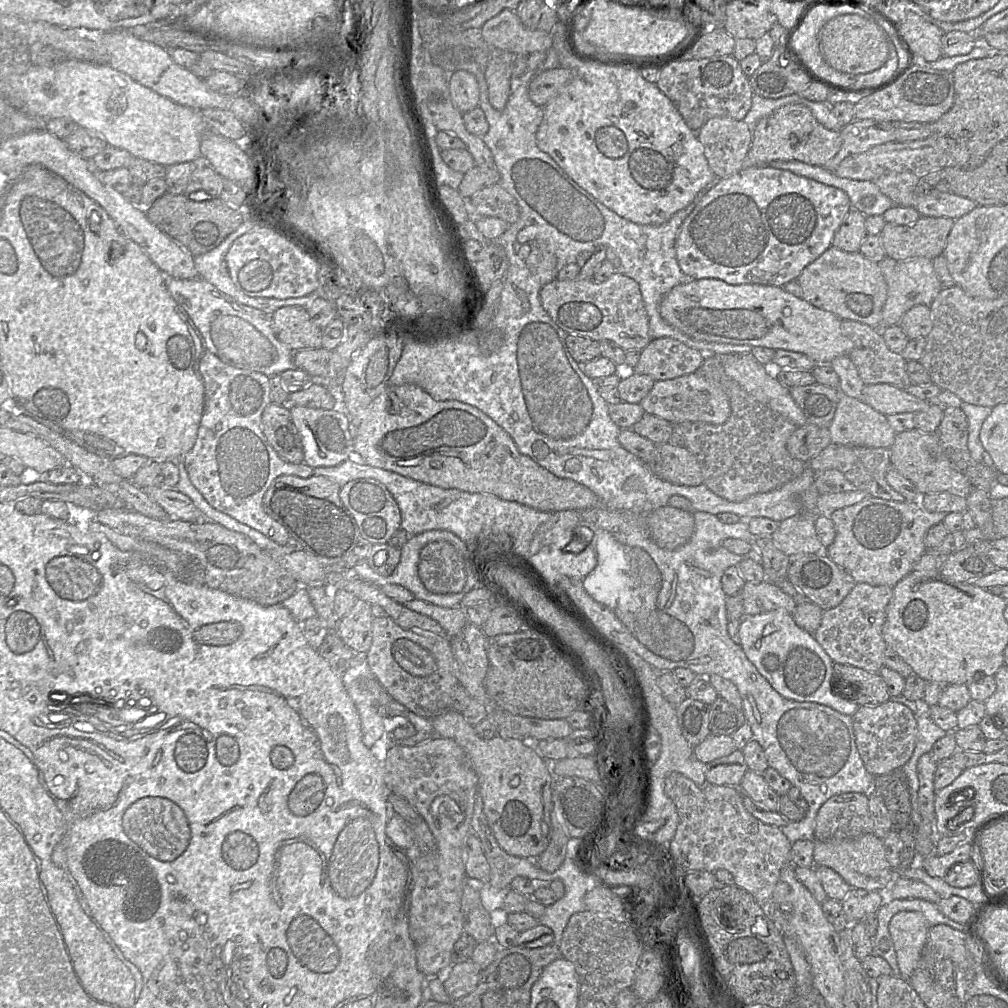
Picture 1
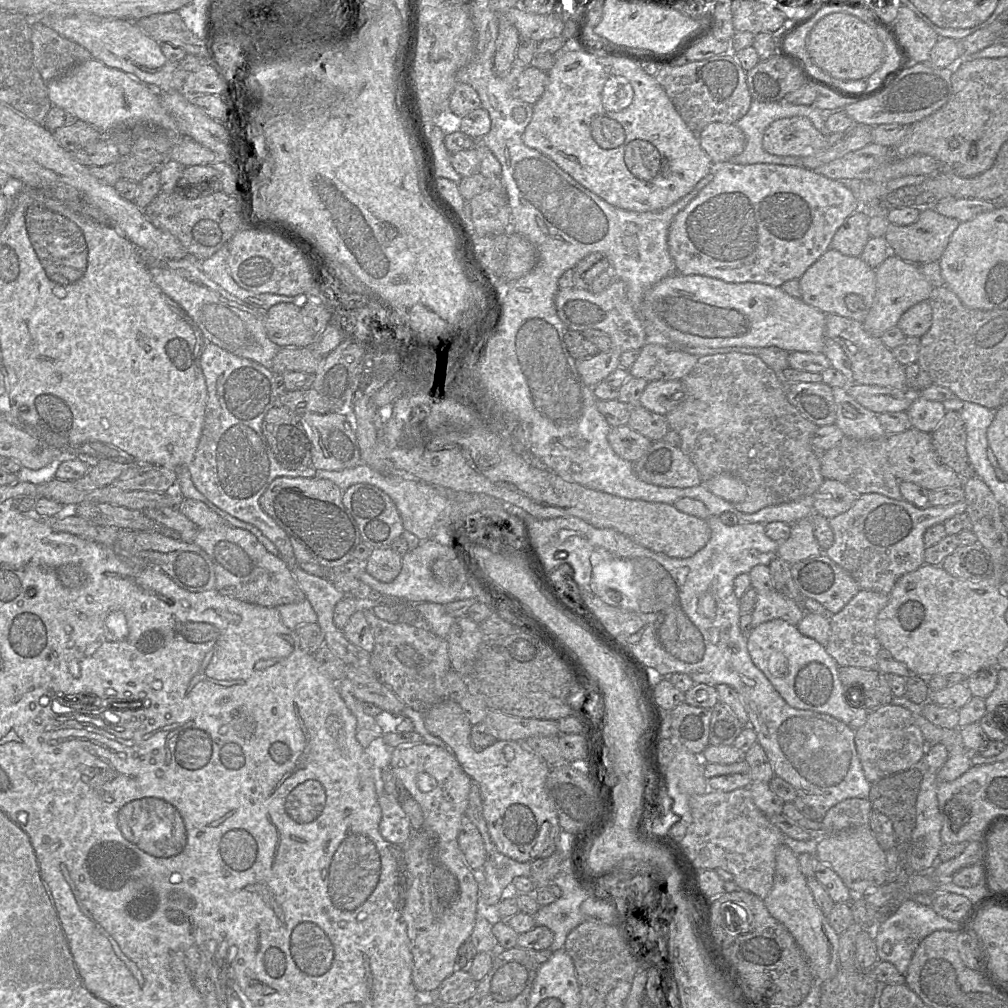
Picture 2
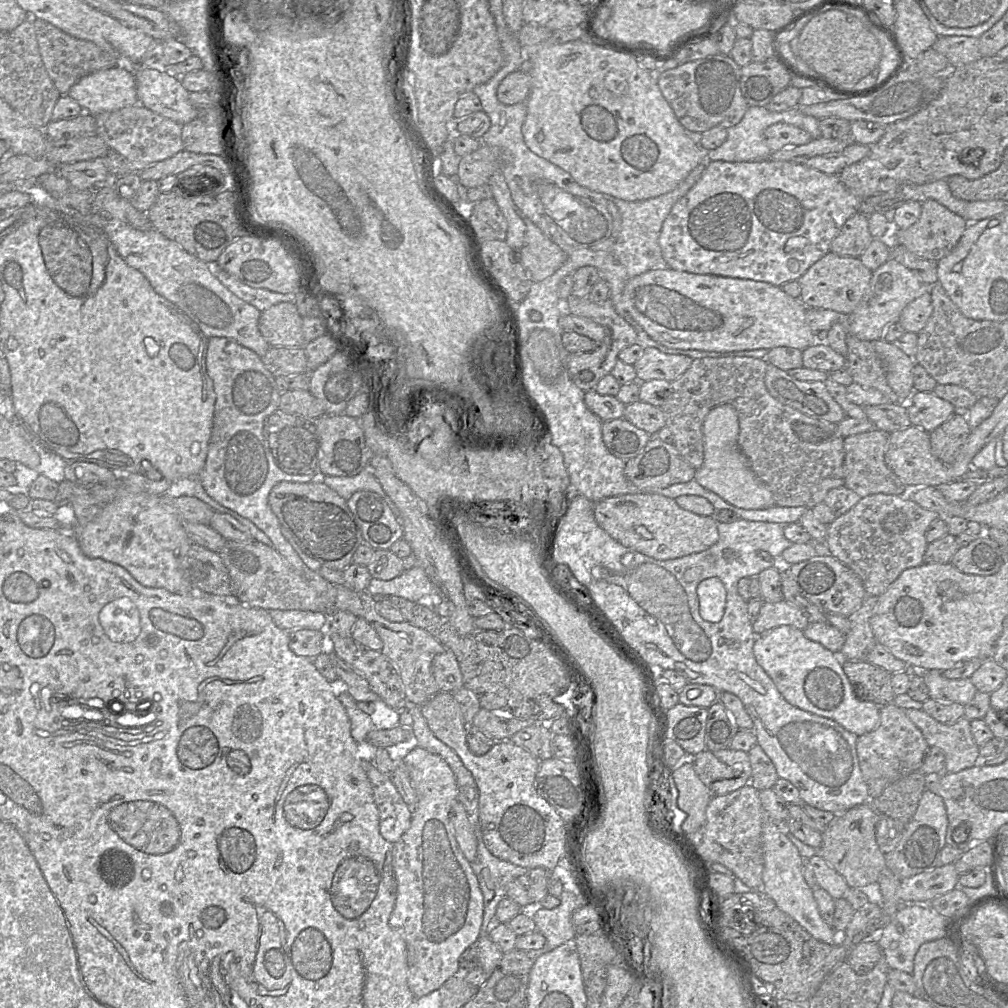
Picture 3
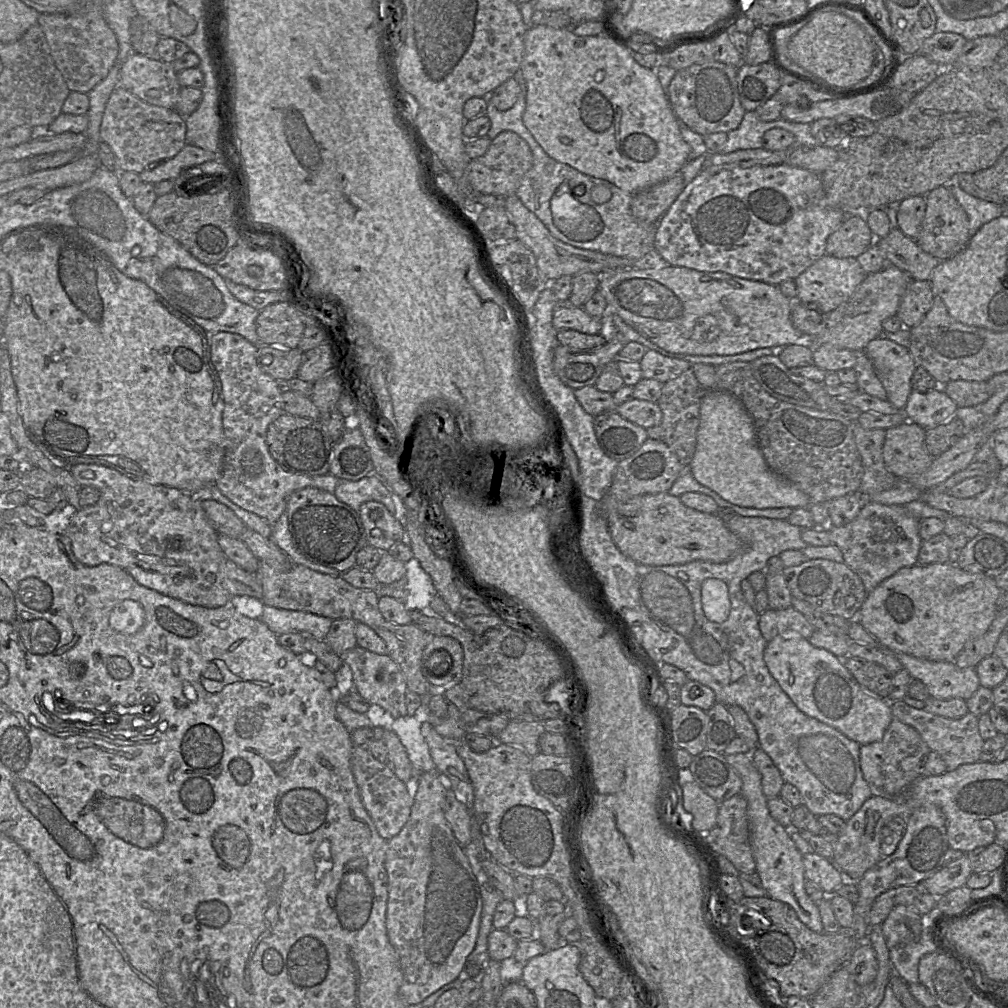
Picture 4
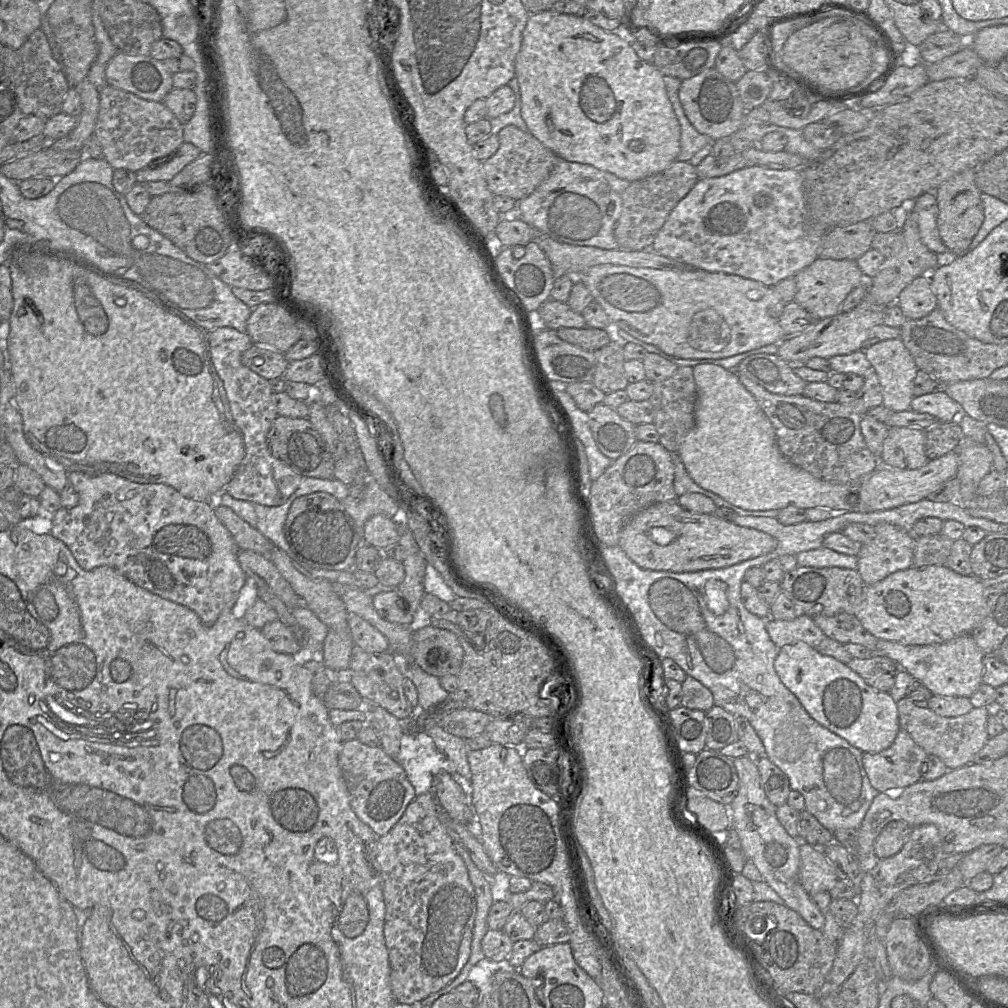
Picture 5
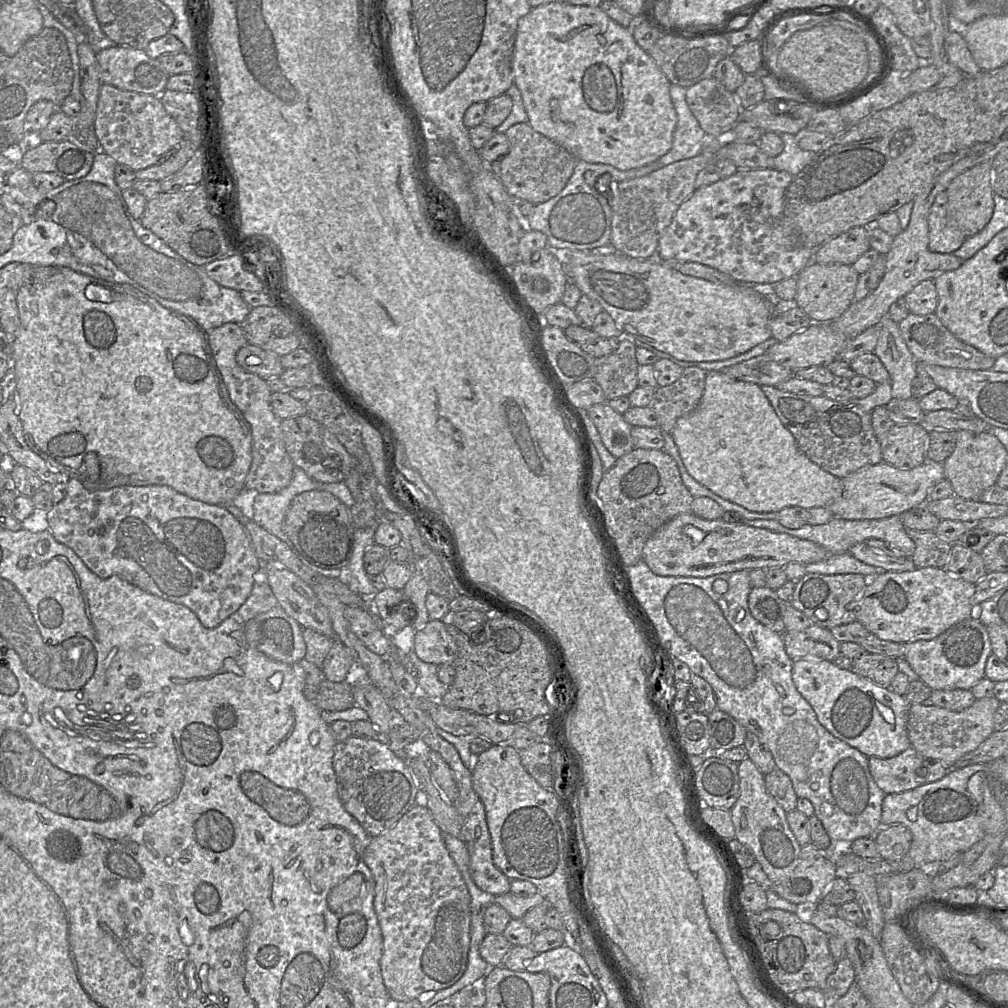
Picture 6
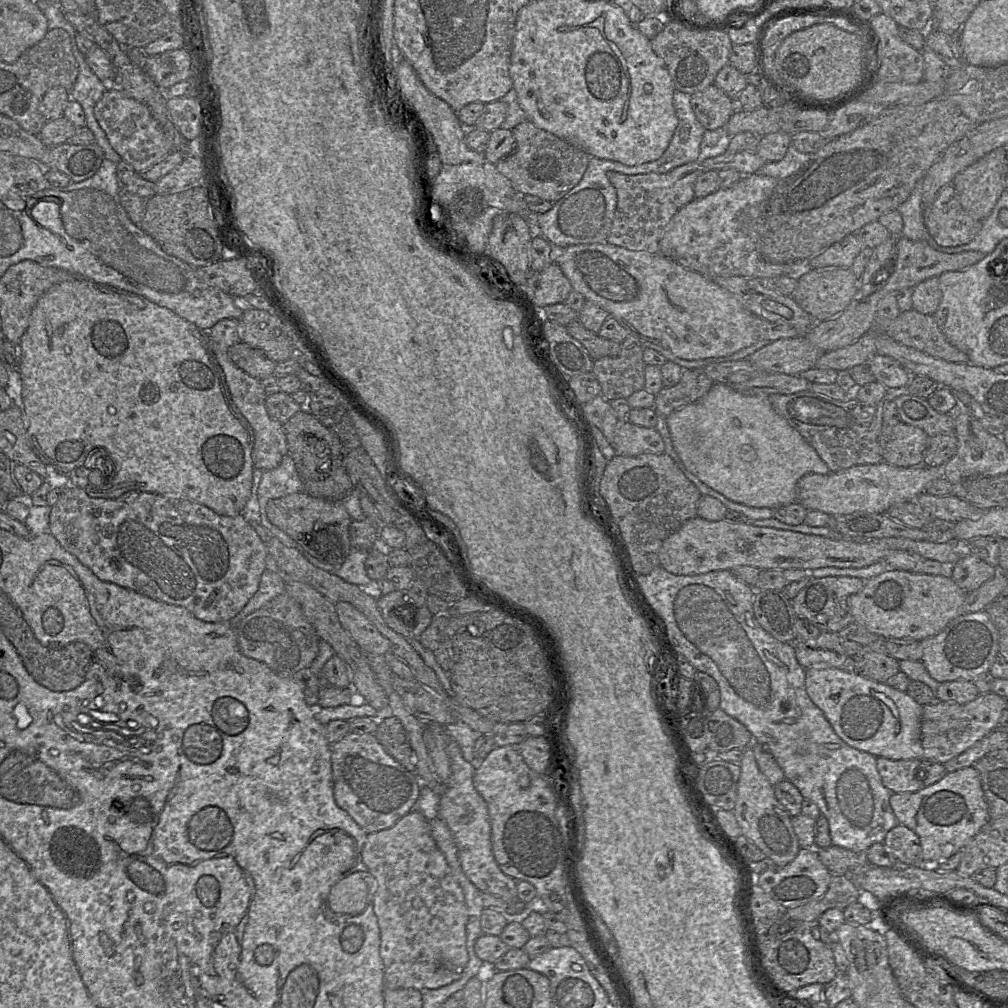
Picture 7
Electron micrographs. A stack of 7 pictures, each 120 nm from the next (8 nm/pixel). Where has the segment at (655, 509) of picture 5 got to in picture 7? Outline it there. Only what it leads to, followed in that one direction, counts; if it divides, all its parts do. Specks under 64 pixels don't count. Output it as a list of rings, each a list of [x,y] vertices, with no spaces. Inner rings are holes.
[[[699,516],[687,520],[667,537],[659,551],[659,565],[674,575],[695,576],[711,571],[753,566],[760,570],[803,569],[822,567],[863,568],[883,561],[889,549],[875,541],[833,540],[772,527],[760,527],[727,519],[708,521]]]

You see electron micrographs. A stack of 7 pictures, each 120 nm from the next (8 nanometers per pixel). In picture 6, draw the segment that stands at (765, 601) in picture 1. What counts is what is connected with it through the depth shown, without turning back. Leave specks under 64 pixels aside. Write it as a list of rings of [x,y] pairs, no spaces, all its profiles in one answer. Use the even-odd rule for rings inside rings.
[[[811,624],[803,631],[784,631],[783,642],[785,652],[792,660],[799,660],[805,656],[811,656],[812,659],[823,659],[833,661],[840,654],[840,642],[838,642],[830,632],[830,629]]]

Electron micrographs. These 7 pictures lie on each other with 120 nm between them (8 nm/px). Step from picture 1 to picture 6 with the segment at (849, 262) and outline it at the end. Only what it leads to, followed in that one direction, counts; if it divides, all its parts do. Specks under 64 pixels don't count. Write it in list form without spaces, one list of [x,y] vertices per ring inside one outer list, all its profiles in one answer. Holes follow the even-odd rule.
[[[812,261],[796,277],[794,305],[803,310],[813,323],[831,323],[853,302],[859,275],[850,265],[819,264]]]

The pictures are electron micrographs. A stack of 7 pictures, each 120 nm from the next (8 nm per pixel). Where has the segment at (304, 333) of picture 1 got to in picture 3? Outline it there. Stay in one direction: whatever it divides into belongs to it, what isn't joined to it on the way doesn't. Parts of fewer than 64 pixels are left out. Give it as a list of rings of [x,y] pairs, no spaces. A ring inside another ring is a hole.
[[[280,302],[261,312],[258,328],[270,347],[304,347],[302,317],[292,302]]]

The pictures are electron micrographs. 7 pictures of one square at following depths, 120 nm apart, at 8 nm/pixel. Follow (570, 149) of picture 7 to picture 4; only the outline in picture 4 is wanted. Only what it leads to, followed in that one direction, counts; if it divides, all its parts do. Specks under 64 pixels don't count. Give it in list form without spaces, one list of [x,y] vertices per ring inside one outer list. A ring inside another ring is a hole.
[[[503,131],[492,139],[487,151],[467,164],[467,179],[477,194],[516,195],[523,176],[531,169],[533,156],[528,144],[515,132]]]

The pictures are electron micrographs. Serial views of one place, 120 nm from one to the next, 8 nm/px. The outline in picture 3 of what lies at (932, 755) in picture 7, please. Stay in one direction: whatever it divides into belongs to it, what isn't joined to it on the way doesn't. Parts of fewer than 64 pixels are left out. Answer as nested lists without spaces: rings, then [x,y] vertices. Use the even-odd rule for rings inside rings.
[[[903,710],[922,732],[928,746],[944,752],[944,772],[957,773],[980,762],[980,747],[972,736],[969,719],[963,717],[952,725],[946,725],[923,710]]]

